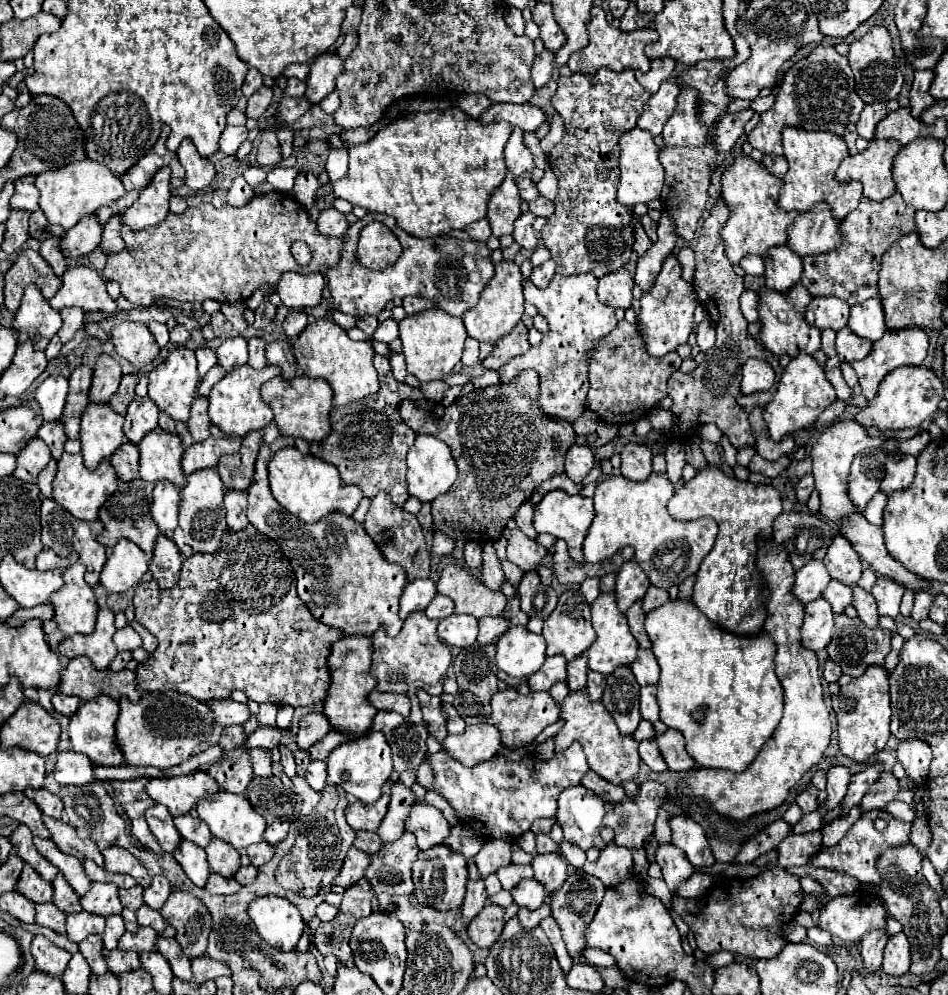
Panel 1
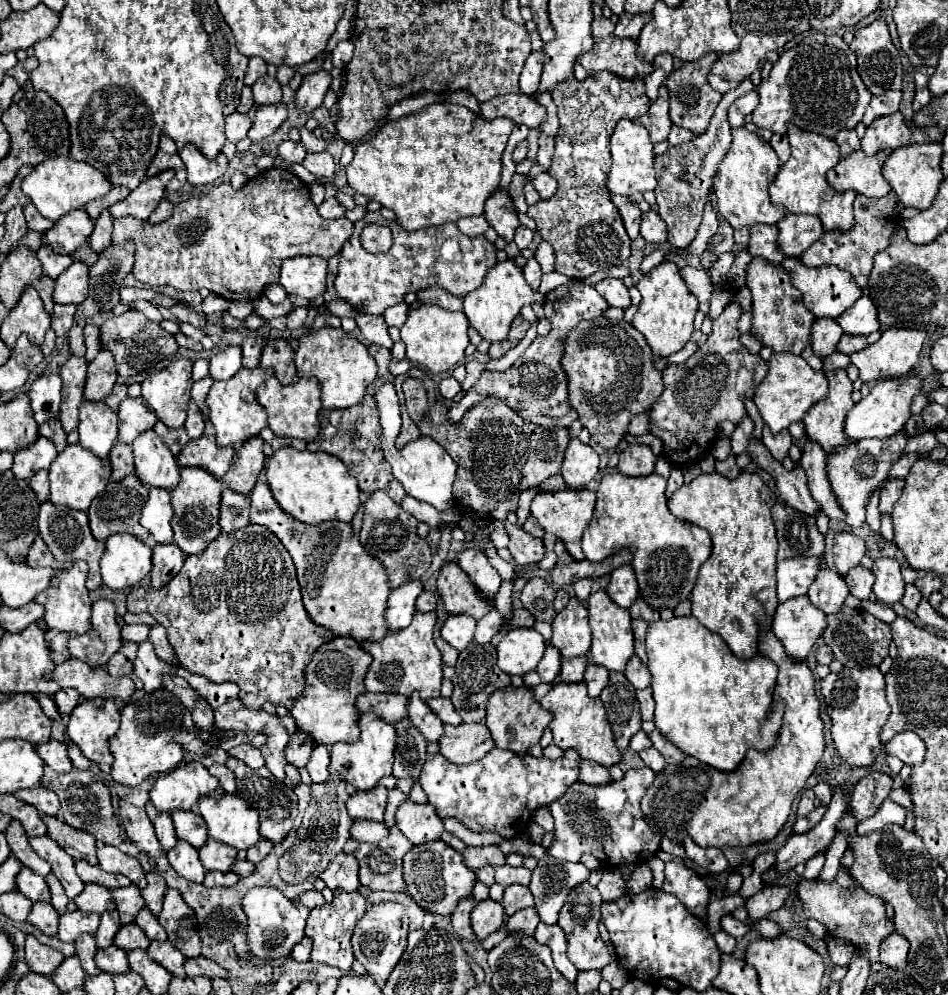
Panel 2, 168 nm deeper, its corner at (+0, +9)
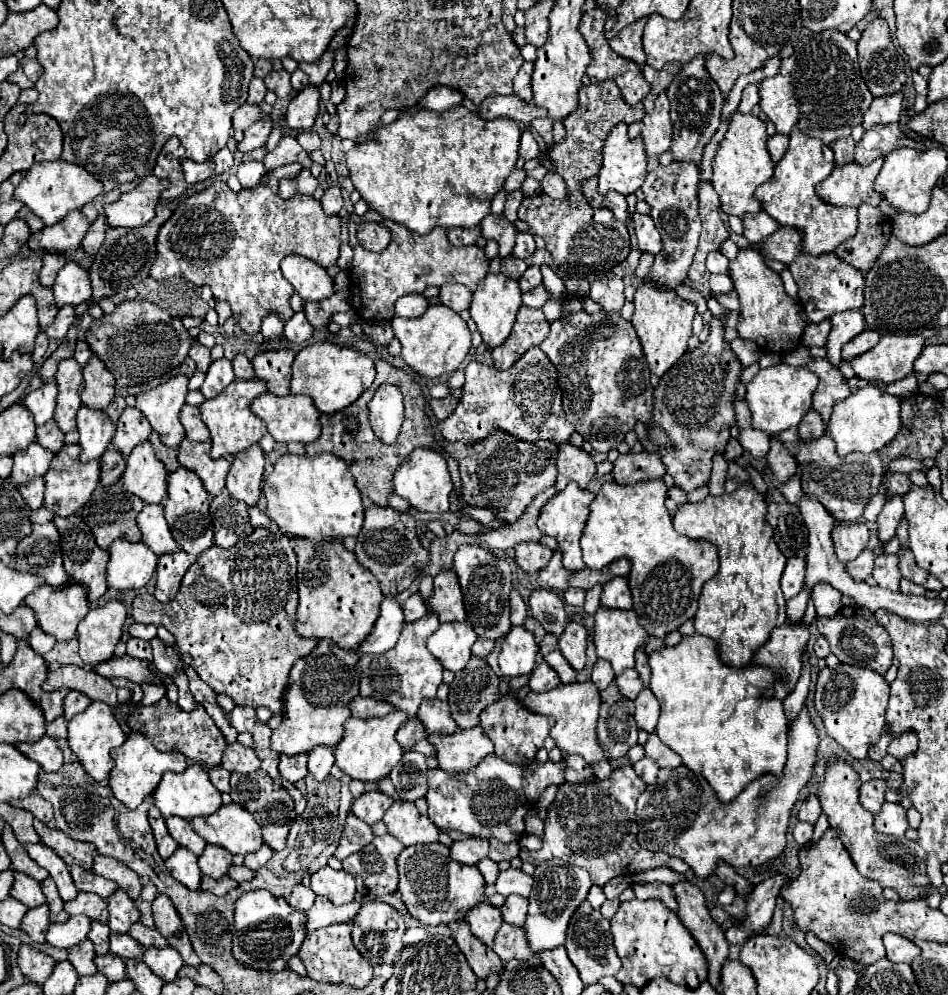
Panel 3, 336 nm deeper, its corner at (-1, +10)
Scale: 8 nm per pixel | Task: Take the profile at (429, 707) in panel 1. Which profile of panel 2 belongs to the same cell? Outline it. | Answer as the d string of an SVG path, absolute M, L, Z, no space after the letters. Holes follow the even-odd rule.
M413 694L409 698L407 716L411 718L411 722L417 726L417 730L423 734L423 738L427 742L439 742L439 738L443 734L443 724L431 712L431 708L425 706L425 702L419 698L419 694Z

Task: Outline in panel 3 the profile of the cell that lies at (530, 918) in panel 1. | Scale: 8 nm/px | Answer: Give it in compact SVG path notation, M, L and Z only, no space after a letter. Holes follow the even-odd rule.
M504 923L498 929L492 949L502 961L510 961L510 959L528 961L534 957L534 951L528 945L528 937L524 933L524 927L514 927L510 923Z

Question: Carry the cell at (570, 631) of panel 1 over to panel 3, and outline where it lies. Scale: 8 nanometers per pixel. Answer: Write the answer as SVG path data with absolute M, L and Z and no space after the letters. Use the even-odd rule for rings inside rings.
M574 621L566 625L560 635L560 651L574 669L582 669L586 663L586 629Z

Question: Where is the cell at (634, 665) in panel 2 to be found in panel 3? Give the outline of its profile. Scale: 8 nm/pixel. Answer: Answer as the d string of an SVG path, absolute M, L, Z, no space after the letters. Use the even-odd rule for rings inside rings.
M626 669L622 675L616 677L616 683L620 687L620 693L624 693L628 699L634 699L644 689L644 683L640 681L636 669Z

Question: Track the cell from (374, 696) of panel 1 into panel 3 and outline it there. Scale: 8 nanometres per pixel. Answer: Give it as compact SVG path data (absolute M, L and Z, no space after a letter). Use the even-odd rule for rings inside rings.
M356 697L352 699L352 705L350 705L350 711L352 711L352 717L358 717L358 719L368 719L368 717L384 717L388 713L392 713L396 707L386 703L386 701L376 701L376 699L370 699L370 697Z

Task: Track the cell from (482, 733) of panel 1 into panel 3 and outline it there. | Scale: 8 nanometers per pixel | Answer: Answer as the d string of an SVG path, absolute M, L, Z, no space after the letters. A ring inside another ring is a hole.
M480 725L472 729L458 729L452 735L430 733L428 739L436 745L438 767L448 773L468 771L476 767L486 755L494 753L494 745Z

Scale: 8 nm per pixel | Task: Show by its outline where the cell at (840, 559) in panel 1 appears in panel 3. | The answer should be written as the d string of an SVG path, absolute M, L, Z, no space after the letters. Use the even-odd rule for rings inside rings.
M864 523L838 525L832 531L832 541L834 541L838 559L842 563L848 563L864 551L864 547L868 543L868 527Z

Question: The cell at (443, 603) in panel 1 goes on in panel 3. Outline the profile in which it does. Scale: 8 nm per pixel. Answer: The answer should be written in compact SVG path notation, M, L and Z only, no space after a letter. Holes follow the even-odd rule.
M414 593L408 601L404 601L404 617L406 617L406 621L422 619L426 613L428 613L428 609L426 609L426 603L424 603L420 593Z

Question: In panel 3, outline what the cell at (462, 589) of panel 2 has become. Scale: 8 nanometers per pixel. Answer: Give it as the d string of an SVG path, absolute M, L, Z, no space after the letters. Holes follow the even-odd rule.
M442 571L434 577L432 601L426 603L430 613L436 613L442 623L446 621L466 621L464 597L454 571Z

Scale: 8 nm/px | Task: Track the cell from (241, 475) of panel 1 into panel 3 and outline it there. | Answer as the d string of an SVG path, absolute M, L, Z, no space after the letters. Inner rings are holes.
M256 443L234 457L226 477L226 489L230 491L232 497L252 507L258 503L260 497L262 475L264 475L264 453Z

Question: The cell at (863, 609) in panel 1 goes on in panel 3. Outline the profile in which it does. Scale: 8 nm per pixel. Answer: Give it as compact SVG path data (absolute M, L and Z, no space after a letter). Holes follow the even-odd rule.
M866 549L864 553L860 553L860 557L846 565L846 571L852 575L854 581L866 581L866 577L870 577L874 571L874 559L874 553Z

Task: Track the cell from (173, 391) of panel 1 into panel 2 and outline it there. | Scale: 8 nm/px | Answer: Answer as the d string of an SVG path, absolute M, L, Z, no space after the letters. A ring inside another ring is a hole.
M173 360L165 370L143 380L141 396L153 408L159 422L169 428L181 428L185 424L191 380L191 360Z

